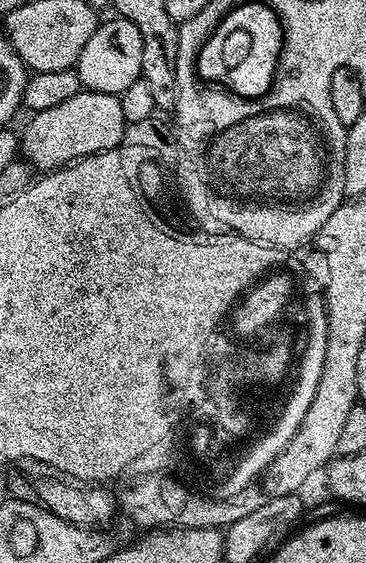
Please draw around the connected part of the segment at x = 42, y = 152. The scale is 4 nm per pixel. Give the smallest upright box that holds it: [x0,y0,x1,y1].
[22,89,126,173]

